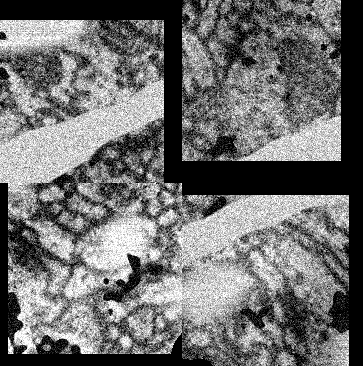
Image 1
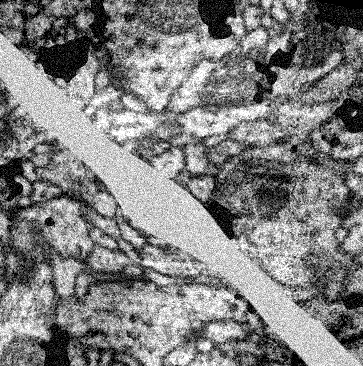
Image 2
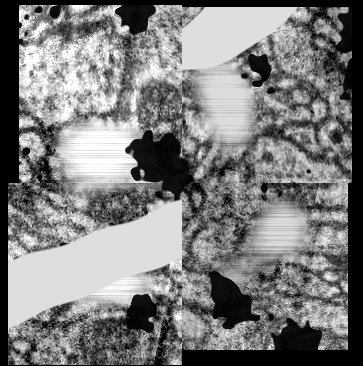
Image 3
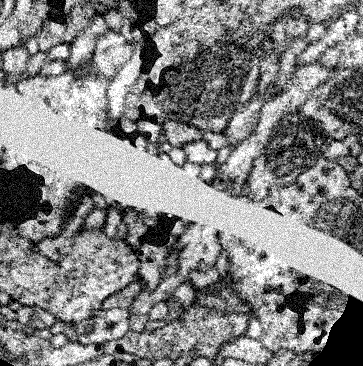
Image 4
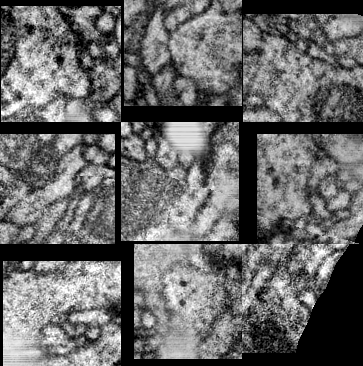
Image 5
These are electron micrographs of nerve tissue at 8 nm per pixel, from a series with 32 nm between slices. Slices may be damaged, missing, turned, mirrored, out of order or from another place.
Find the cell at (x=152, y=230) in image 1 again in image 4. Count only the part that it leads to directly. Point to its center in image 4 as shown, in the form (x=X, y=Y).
(x=122, y=299)

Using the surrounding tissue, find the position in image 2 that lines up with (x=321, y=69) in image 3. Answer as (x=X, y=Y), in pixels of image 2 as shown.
(x=18, y=137)

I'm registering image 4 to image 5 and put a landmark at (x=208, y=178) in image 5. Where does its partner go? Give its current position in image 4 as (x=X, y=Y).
(x=103, y=103)

